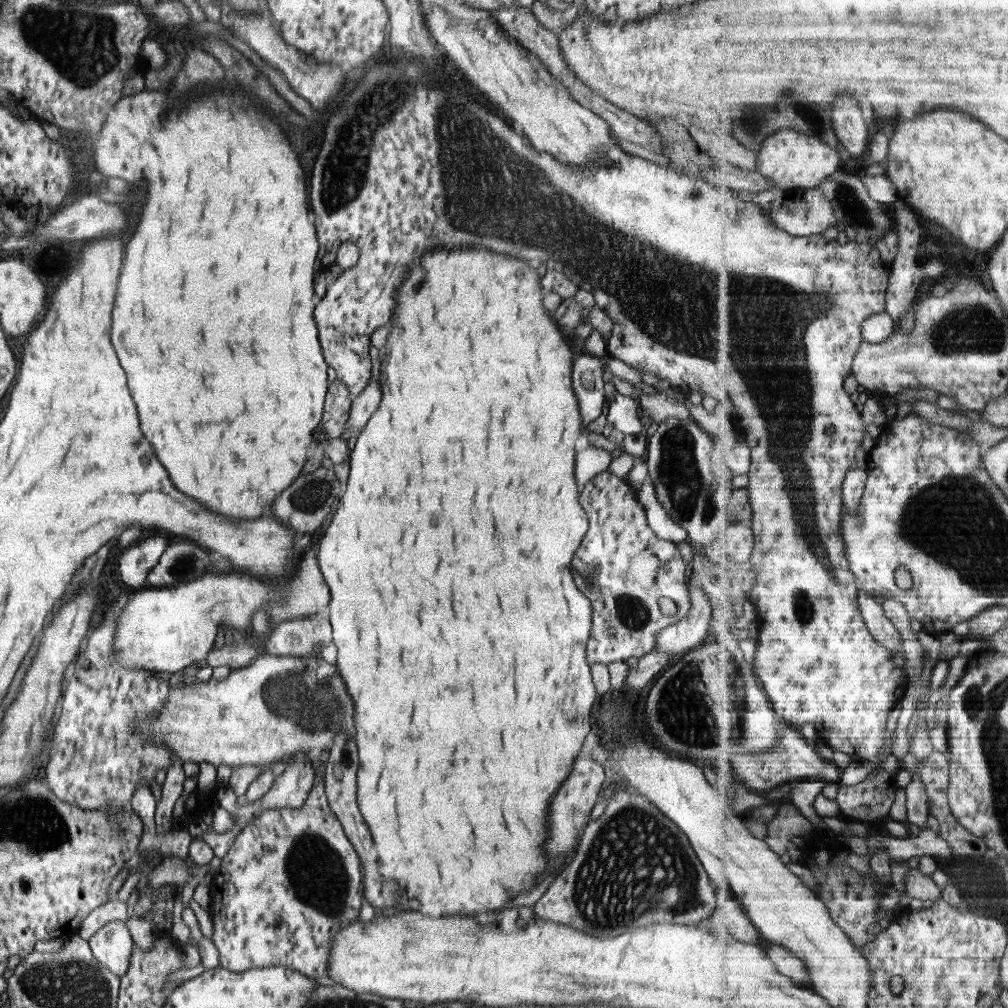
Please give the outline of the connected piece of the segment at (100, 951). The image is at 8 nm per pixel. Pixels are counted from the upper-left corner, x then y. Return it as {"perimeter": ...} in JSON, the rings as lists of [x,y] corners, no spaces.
{"perimeter":[[[112,920],[89,938],[93,955],[105,966],[121,977],[129,967],[134,941],[127,925]]]}

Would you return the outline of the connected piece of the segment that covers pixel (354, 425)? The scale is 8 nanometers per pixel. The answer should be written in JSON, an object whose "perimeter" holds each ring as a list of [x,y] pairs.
{"perimeter":[[[370,379],[362,394],[359,394],[352,401],[347,428],[350,428],[350,430],[362,430],[370,420],[372,413],[377,410],[380,401],[381,384]]]}

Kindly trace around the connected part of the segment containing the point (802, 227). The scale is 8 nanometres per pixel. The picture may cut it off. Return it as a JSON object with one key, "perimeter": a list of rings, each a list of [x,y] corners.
{"perimeter":[[[818,188],[808,190],[807,197],[803,198],[802,200],[798,198],[794,198],[793,200],[793,196],[792,194],[790,196],[790,193],[788,193],[788,190],[787,190],[787,195],[789,195],[790,199],[792,198],[792,200],[790,200],[790,203],[792,205],[768,206],[766,210],[770,210],[770,214],[772,214],[772,217],[776,218],[778,222],[782,222],[780,226],[782,228],[785,228],[788,232],[796,236],[812,236],[814,234],[824,234],[825,232],[828,232],[830,228],[834,228],[838,226],[838,222],[840,222],[840,220],[838,220],[838,216],[836,216],[836,210],[834,210],[834,204],[832,204],[832,200],[830,202],[830,200],[826,198],[826,193],[821,192],[820,190],[818,190]]]}

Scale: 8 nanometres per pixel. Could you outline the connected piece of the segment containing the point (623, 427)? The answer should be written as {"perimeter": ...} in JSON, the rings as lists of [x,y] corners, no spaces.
{"perimeter":[[[618,391],[612,396],[606,410],[607,423],[625,435],[638,434],[643,428],[639,401],[634,397],[625,396]]]}

